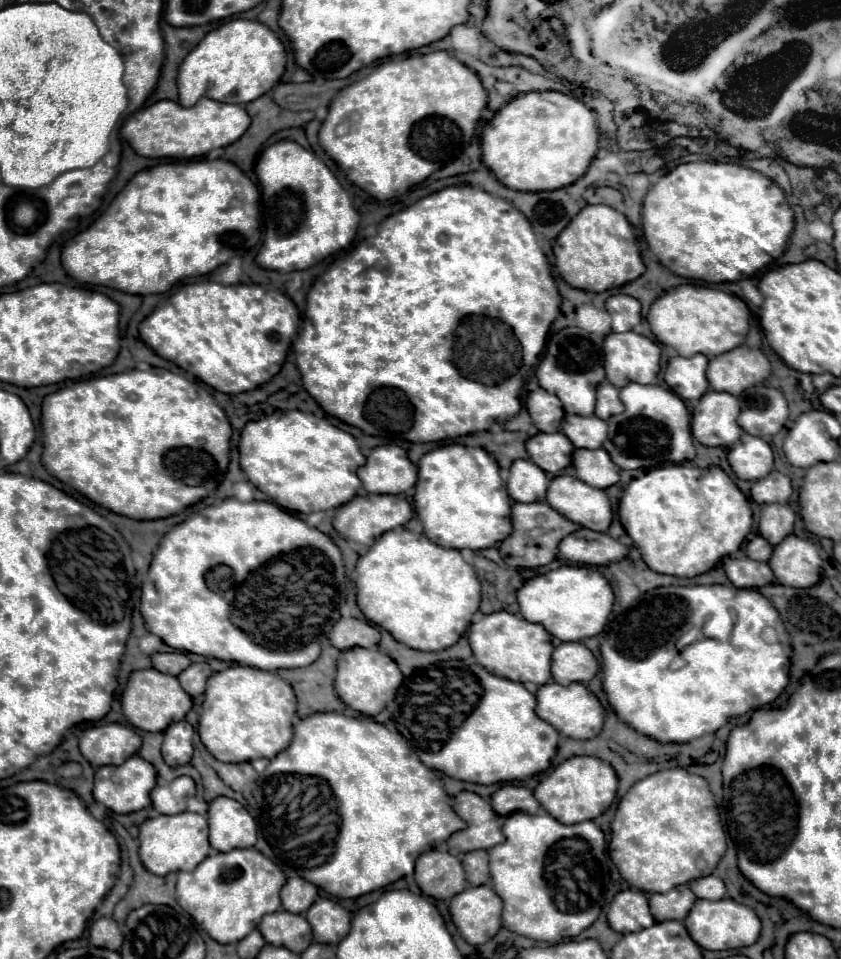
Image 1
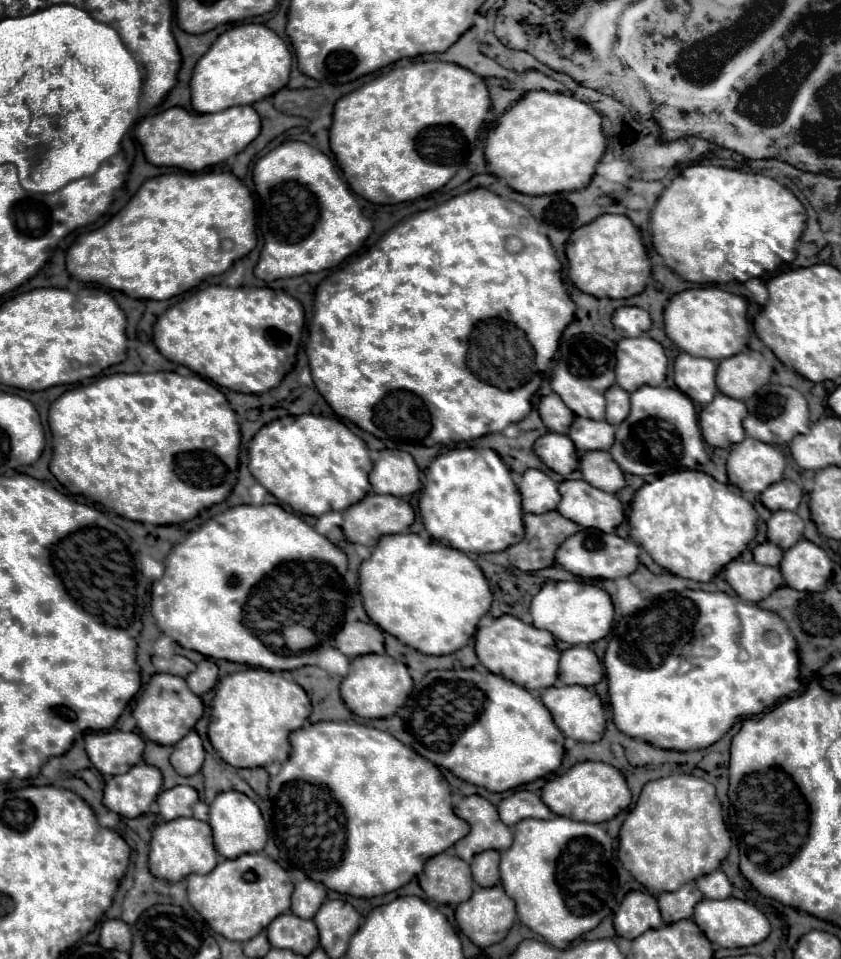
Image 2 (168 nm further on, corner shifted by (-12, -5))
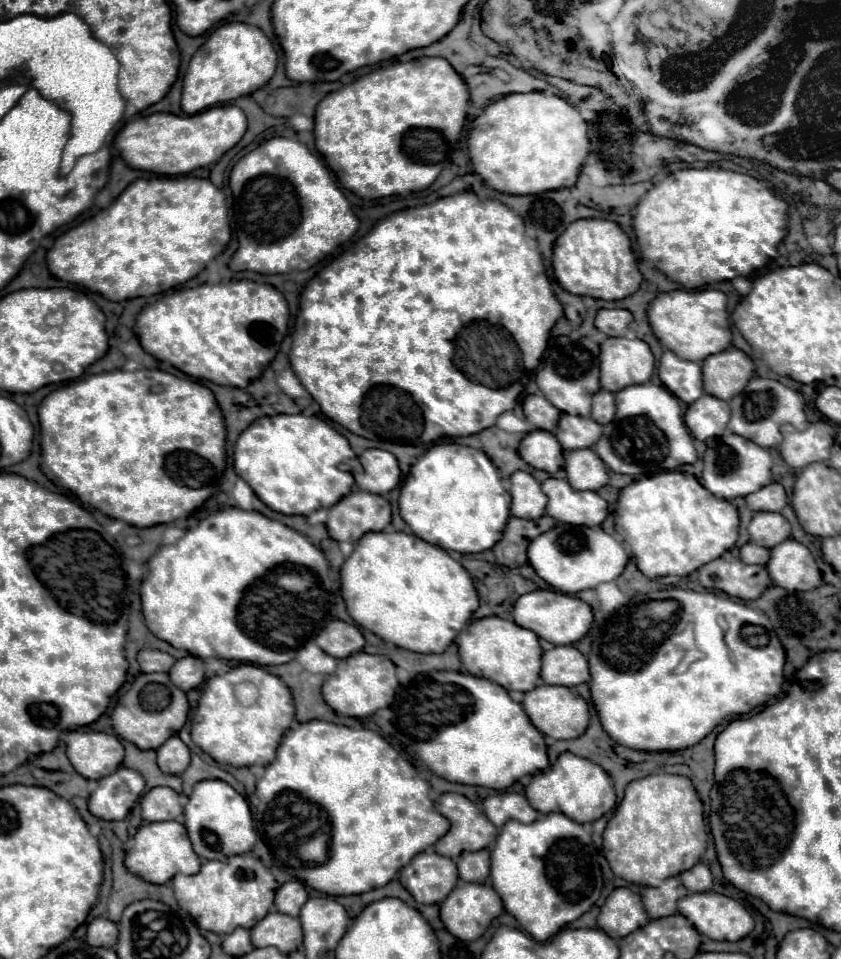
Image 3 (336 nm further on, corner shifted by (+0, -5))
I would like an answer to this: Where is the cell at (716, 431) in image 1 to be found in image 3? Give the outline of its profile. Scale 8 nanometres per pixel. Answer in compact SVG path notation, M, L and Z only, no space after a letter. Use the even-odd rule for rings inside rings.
M702 395L700 399L688 405L684 421L692 435L700 441L708 437L718 437L724 433L730 421L730 405L718 397Z

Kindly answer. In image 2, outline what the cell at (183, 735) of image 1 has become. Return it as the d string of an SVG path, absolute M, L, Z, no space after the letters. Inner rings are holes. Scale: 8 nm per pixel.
M194 729L174 745L170 763L180 775L194 775L200 771L204 763L204 747L200 735Z

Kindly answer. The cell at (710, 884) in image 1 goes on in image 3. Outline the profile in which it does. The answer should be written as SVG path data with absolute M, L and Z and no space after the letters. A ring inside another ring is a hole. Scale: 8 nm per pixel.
M696 863L692 869L682 871L680 879L684 883L684 887L690 893L698 893L698 891L710 891L712 889L712 875L710 869L704 863Z

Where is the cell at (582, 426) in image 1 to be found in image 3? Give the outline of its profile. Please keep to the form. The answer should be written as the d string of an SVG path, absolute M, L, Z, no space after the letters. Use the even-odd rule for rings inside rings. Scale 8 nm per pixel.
M562 415L558 427L554 429L556 439L566 451L582 449L582 447L594 447L598 441L598 435L602 435L602 425L594 423L590 417L580 415Z

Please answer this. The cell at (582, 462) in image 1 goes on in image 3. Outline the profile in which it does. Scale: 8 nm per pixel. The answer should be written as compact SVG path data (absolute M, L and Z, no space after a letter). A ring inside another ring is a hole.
M592 449L566 451L564 461L568 483L572 487L598 491L608 483L608 469Z

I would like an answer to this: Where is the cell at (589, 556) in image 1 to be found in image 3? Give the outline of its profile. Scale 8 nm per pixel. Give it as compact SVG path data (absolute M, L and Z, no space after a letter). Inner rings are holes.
M558 525L538 535L528 547L528 563L534 567L538 577L566 595L574 595L584 589L594 589L600 583L614 581L624 571L628 559L630 555L624 543L618 537L604 533L600 527Z

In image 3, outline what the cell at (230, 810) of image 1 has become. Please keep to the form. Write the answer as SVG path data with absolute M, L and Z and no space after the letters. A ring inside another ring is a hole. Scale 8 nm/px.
M206 779L198 781L188 797L184 807L184 825L188 829L188 837L198 857L224 861L230 855L244 855L256 843L256 831L252 825L252 815L246 799L234 791L226 781Z

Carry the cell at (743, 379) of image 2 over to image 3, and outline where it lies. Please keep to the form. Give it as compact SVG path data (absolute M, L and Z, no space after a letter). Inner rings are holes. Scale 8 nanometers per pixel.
M730 347L718 355L710 355L702 363L704 391L726 401L742 393L742 387L746 387L752 375L752 359L736 347Z

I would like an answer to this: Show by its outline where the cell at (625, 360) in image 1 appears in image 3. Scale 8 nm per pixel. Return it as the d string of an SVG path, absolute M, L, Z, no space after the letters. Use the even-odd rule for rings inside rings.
M606 339L600 345L600 385L616 393L622 387L648 383L654 371L654 355L640 339Z

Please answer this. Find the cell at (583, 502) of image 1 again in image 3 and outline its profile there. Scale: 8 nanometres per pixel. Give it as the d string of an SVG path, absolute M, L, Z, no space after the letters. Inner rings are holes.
M548 477L542 483L542 491L548 497L548 515L562 523L596 527L608 515L606 501L598 493L576 491L566 479Z

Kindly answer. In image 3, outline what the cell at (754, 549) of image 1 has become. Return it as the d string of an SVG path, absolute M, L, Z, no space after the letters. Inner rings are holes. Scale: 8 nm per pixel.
M746 543L744 547L740 547L740 559L750 565L766 565L770 551L766 551L766 547L758 547L756 543Z

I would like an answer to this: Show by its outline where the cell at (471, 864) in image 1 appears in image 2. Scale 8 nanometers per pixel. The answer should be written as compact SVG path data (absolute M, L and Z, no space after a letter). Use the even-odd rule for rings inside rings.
M484 851L474 857L472 861L472 877L480 887L494 887L500 883L500 853L498 851Z

